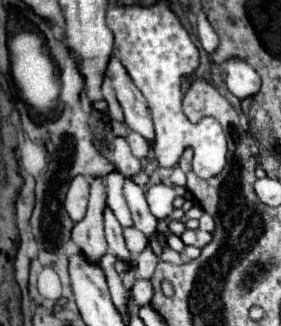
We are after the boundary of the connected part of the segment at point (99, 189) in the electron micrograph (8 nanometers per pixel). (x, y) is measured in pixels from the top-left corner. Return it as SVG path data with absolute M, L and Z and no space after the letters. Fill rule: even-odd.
M95 178L91 184L91 198L87 214L75 224L71 240L79 246L81 254L91 262L99 264L107 254L107 242L103 236L103 210L105 210L105 184Z

